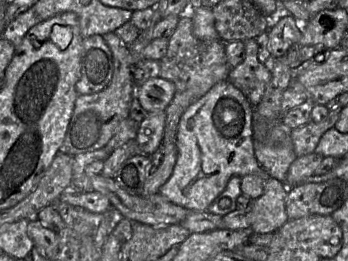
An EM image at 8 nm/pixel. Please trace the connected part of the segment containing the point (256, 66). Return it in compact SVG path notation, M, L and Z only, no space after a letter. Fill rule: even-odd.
M247 39L243 61L229 72L228 80L247 97L253 107L262 99L266 85L271 78L270 65L258 59L258 44Z

